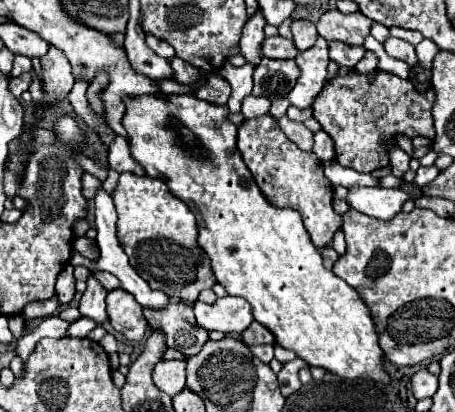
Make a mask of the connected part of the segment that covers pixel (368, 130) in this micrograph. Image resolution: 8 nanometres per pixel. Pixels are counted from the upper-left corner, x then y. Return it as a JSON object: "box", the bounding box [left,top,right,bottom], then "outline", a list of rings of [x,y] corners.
{"box":[313,70,435,172],"outline":[[[347,70],[345,74],[337,74],[327,80],[323,90],[317,94],[313,102],[313,118],[333,138],[337,154],[335,160],[341,166],[357,172],[371,172],[375,168],[389,166],[389,146],[397,144],[399,134],[409,138],[435,138],[431,114],[433,104],[435,90],[427,88],[425,92],[419,92],[409,78],[403,80],[383,70],[375,76]]]}

